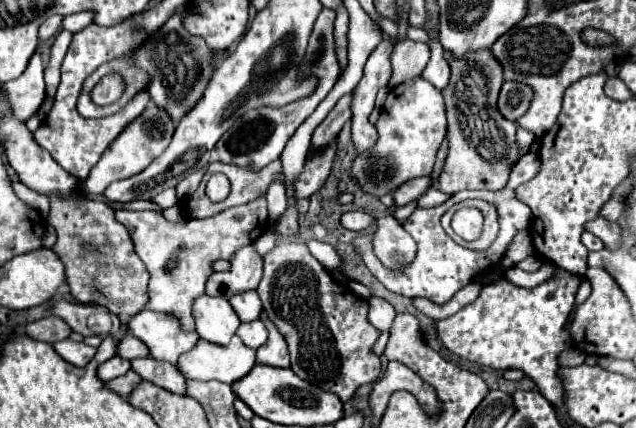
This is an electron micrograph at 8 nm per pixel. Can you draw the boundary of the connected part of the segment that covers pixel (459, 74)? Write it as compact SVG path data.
M489 49L463 55L461 59L445 53L451 65L451 81L443 89L447 105L449 155L439 175L439 189L443 193L457 193L463 189L503 189L509 181L511 167L519 161L521 151L515 143L515 123L507 121L497 111L497 95L503 85L503 71Z

